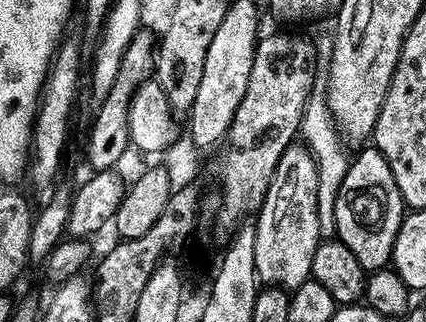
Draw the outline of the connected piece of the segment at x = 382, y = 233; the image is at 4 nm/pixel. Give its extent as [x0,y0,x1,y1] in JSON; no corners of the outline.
[336,146,406,269]

